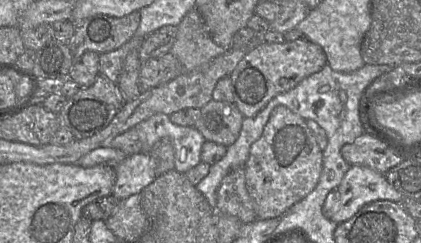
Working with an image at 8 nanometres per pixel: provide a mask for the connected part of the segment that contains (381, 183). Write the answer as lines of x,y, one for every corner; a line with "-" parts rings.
350,166
336,188
340,194
330,220
339,224
354,216
364,205
377,200
402,203
404,197
380,174
365,166

